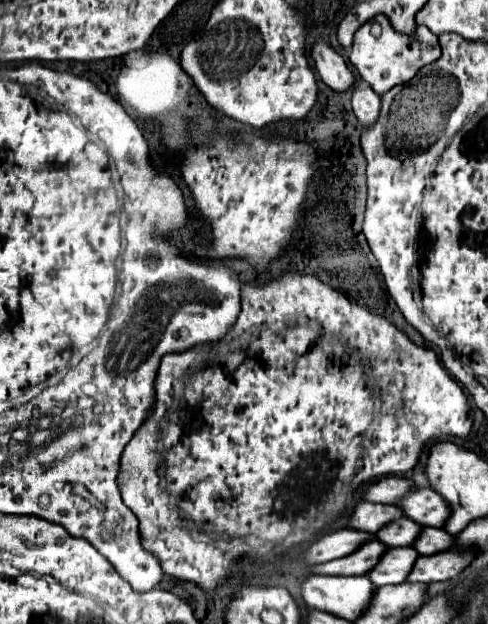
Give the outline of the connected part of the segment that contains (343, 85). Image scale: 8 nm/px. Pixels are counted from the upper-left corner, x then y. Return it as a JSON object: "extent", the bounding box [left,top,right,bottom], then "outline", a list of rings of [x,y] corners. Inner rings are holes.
{"extent":[312,42,356,92],"outline":[[[316,42],[312,48],[312,58],[316,62],[318,76],[322,78],[324,84],[328,84],[336,92],[346,92],[352,90],[356,84],[354,74],[346,66],[344,58],[334,52],[326,42]]]}

